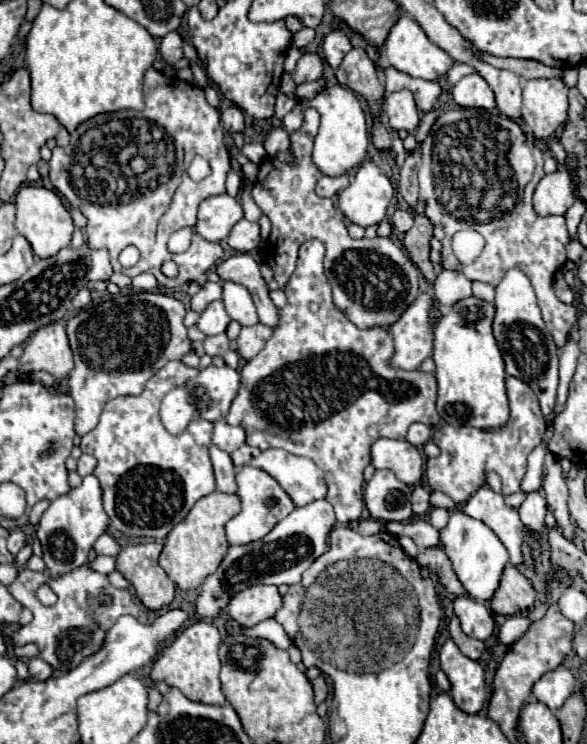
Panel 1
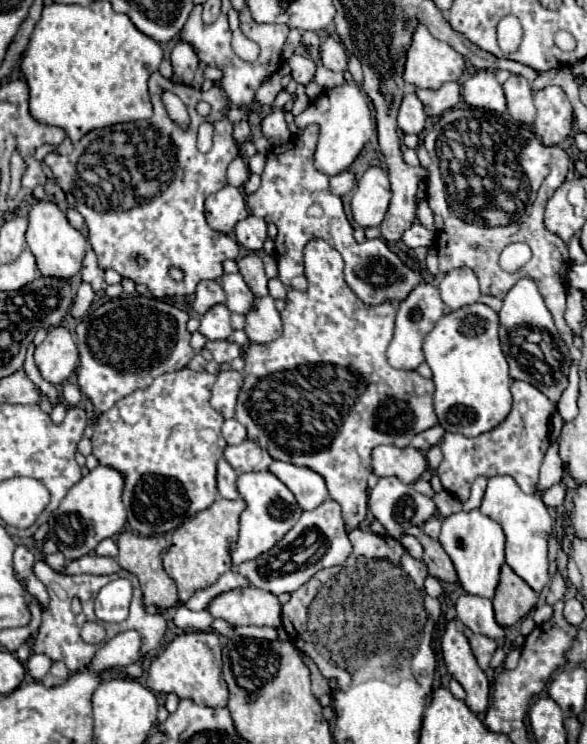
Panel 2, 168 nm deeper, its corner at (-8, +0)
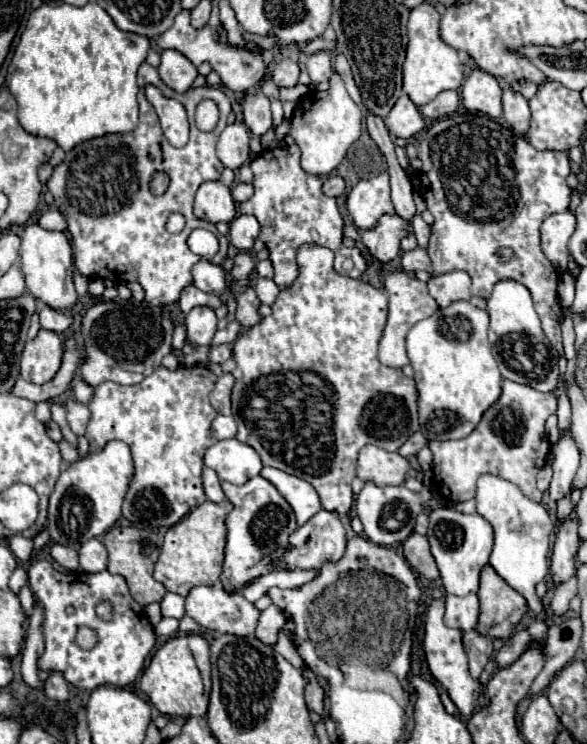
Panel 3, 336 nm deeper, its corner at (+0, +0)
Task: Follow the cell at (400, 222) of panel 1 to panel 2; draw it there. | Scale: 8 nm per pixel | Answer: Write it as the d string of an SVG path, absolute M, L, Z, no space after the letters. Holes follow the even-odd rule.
M418 221L404 233L404 237L402 237L402 241L404 241L404 245L406 247L412 247L412 249L416 249L416 247L430 247L432 243L434 243L434 231L430 231L430 229L426 229L424 225L420 225Z

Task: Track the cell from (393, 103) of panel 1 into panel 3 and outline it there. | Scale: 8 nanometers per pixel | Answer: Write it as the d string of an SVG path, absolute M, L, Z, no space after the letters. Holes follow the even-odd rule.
M406 93L396 101L384 123L392 137L402 137L402 139L410 139L412 135L424 129L424 119L418 107L410 101L410 97L406 97Z

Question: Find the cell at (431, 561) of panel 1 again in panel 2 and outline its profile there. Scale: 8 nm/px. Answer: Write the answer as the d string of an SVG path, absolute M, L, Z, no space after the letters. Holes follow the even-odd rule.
M408 529L406 533L418 537L418 541L424 547L424 563L428 565L428 573L440 581L446 583L456 583L458 575L454 573L454 565L450 565L450 557L446 557L446 553L442 553L442 545L438 545L436 539L430 539L422 533L422 529Z

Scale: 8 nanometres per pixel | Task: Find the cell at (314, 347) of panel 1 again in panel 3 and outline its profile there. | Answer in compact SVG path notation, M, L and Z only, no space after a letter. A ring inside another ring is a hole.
M302 245L296 253L296 261L298 261L298 277L288 289L280 291L280 295L272 303L272 315L262 319L262 323L254 325L252 329L244 331L234 343L232 353L234 353L236 369L232 375L234 375L236 383L232 389L232 417L238 423L236 439L254 447L264 465L282 469L290 475L296 475L296 477L308 481L318 491L322 507L326 511L346 515L354 507L354 493L352 493L350 485L352 485L352 479L356 477L358 451L368 443L382 447L386 451L398 451L404 445L404 441L420 429L420 425L418 425L418 389L414 385L414 379L406 377L402 373L402 369L392 369L378 361L378 341L382 339L382 329L386 325L386 309L388 309L386 293L364 281L338 275L334 269L334 253L322 245Z

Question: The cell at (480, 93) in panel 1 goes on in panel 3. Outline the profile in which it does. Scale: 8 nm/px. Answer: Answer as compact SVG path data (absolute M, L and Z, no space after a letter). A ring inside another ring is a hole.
M474 69L466 77L460 89L460 97L462 97L462 105L468 111L480 111L494 119L502 115L502 103L500 103L502 89L496 77L482 69Z

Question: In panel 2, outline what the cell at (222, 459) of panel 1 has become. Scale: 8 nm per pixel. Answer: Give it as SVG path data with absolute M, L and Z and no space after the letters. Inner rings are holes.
M218 461L218 473L216 473L216 483L218 483L218 493L224 499L236 499L238 491L236 491L236 473L234 469L230 469L230 465L226 465L226 461Z

